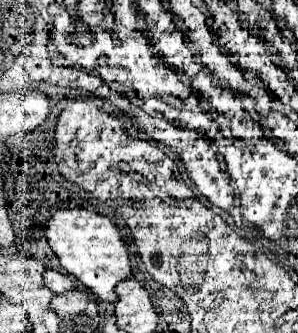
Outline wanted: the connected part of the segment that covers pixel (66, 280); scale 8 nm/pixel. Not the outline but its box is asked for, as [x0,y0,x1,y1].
[44,269,74,293]

